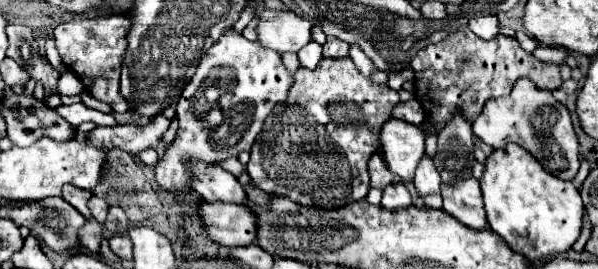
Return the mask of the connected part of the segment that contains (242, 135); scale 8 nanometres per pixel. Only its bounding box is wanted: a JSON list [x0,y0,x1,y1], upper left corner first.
[155,30,293,202]

